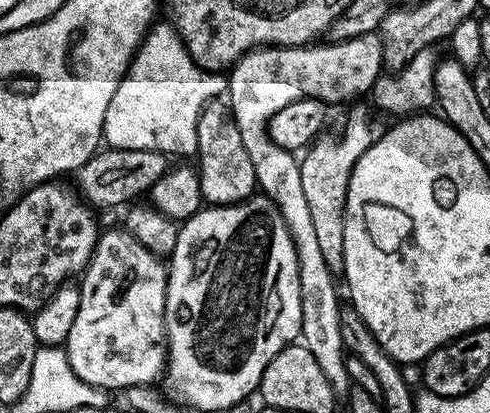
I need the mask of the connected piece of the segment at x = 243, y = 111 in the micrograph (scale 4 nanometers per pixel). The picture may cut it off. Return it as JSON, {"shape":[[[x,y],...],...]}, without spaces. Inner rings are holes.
{"shape":[[[373,33],[370,35],[363,35],[362,37],[354,37],[350,41],[342,41],[341,43],[334,43],[331,41],[325,43],[322,47],[320,45],[305,45],[302,47],[273,47],[265,45],[258,47],[254,51],[249,51],[247,55],[242,56],[239,61],[234,64],[230,71],[230,78],[228,79],[228,89],[226,92],[227,102],[232,108],[232,116],[236,119],[238,125],[238,133],[242,133],[242,142],[246,144],[246,153],[250,153],[250,162],[254,165],[254,173],[256,174],[256,186],[263,194],[274,201],[274,205],[280,210],[281,217],[286,221],[286,225],[292,234],[292,240],[296,246],[298,253],[298,281],[300,282],[300,300],[302,301],[302,325],[300,326],[300,339],[302,346],[310,349],[310,353],[314,353],[314,361],[318,361],[318,365],[322,368],[322,373],[326,373],[326,381],[330,381],[330,389],[334,389],[334,393],[338,397],[347,396],[350,390],[350,380],[347,375],[347,361],[346,361],[346,348],[342,341],[342,325],[340,324],[340,312],[342,304],[340,304],[340,295],[336,292],[336,279],[337,276],[326,265],[326,260],[322,258],[322,248],[318,245],[318,237],[314,234],[314,224],[310,222],[310,208],[306,201],[306,196],[302,190],[302,173],[300,172],[300,165],[297,156],[293,152],[282,149],[278,145],[274,145],[274,141],[268,135],[268,122],[270,117],[274,117],[274,113],[278,113],[278,109],[286,109],[286,105],[290,105],[299,99],[318,99],[322,100],[327,105],[334,105],[339,99],[352,99],[355,95],[360,95],[363,91],[366,93],[371,92],[377,86],[377,80],[382,75],[382,68],[384,67],[384,54],[382,53],[382,45],[380,44],[379,34]]]}

